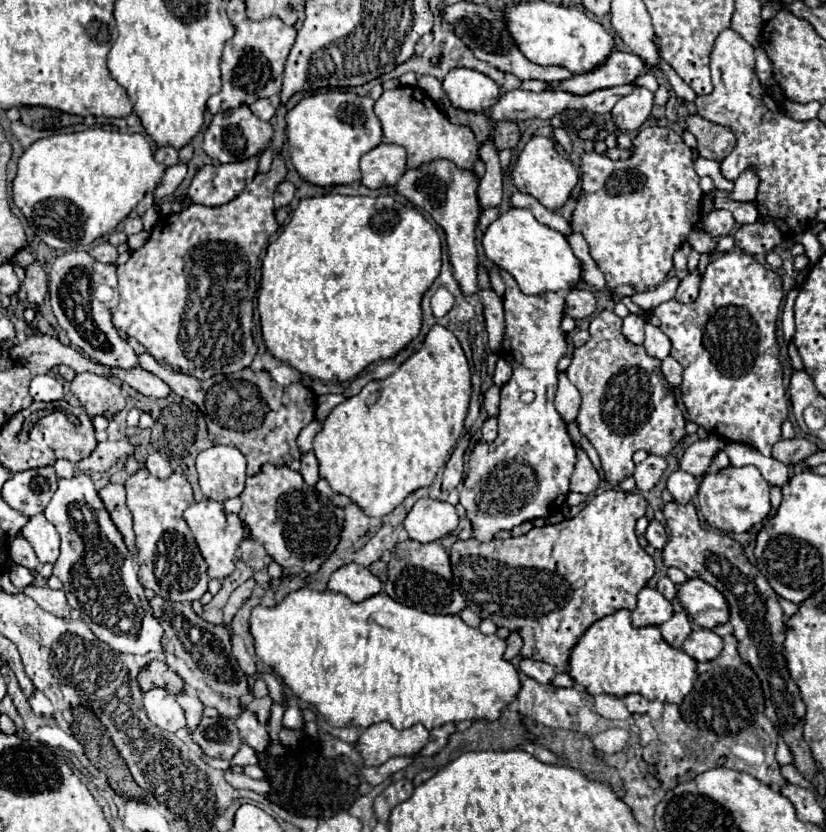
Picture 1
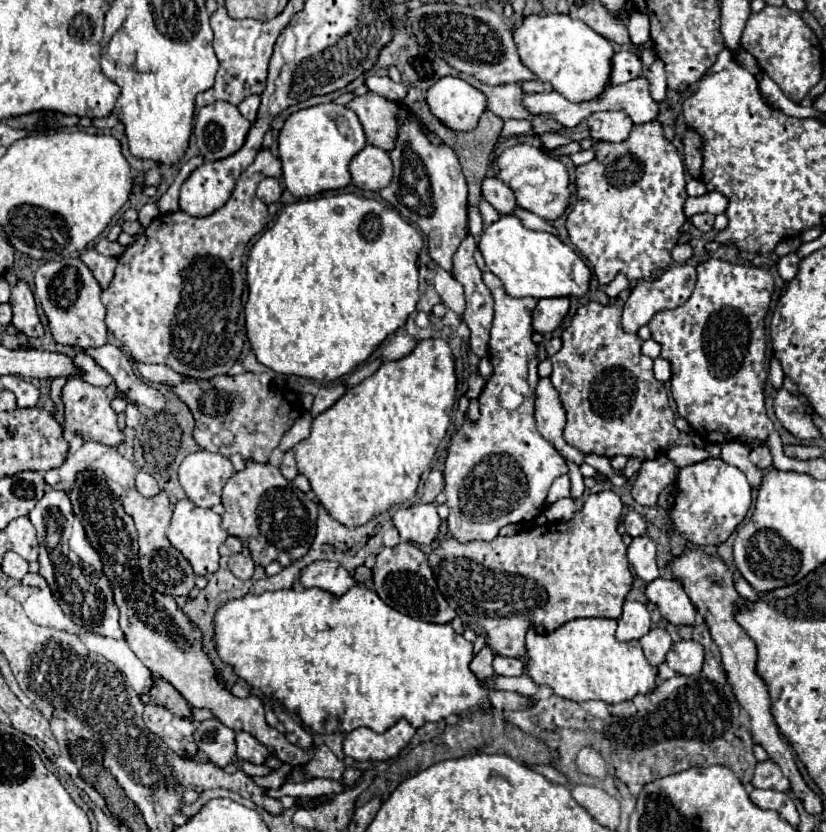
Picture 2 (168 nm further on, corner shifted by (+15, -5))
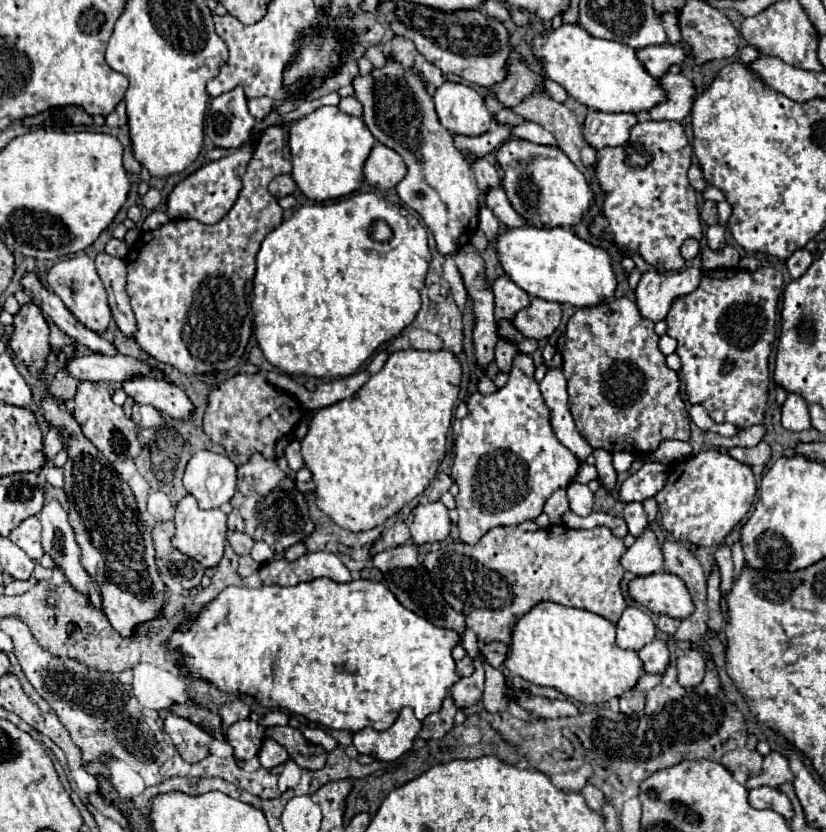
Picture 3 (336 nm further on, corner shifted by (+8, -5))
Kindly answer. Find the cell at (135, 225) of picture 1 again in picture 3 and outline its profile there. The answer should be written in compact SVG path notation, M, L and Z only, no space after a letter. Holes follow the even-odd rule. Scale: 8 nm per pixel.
M153 211L145 221L143 221L143 225L141 225L141 229L143 231L149 231L149 229L157 229L157 227L161 227L161 225L165 225L169 221L169 217L163 213L163 211Z

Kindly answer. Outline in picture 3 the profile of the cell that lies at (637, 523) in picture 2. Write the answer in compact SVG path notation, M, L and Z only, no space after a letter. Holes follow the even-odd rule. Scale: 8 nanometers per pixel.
M633 501L633 503L629 503L629 505L625 507L623 519L625 519L625 523L627 523L627 527L629 527L629 533L631 533L633 537L639 537L639 533L643 533L643 529L649 525L649 523L647 523L647 513L645 513L643 505L637 503L637 501Z

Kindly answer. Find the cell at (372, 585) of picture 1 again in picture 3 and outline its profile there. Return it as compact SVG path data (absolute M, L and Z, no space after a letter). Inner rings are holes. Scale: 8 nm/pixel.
M309 553L299 557L293 563L279 559L275 563L265 563L259 569L261 581L267 585L269 581L275 585L299 585L305 581L327 577L335 583L349 583L351 575L343 561L333 553Z

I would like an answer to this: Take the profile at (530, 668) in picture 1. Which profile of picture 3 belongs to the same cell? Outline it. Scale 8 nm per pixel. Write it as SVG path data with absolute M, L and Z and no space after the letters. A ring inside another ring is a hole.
M493 641L493 643L487 643L487 645L481 645L481 651L485 653L487 661L493 667L497 667L497 669L501 669L503 663L505 663L505 659L509 657L509 647L503 645L501 641Z

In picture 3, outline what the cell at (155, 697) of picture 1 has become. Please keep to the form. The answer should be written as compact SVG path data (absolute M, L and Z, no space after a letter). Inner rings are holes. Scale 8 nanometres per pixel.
M169 713L163 719L163 727L165 727L167 735L173 739L179 755L187 763L197 763L209 755L207 745L213 741L213 737L209 733L205 733L201 727L197 727L191 721L187 721L179 715L173 715L173 713Z

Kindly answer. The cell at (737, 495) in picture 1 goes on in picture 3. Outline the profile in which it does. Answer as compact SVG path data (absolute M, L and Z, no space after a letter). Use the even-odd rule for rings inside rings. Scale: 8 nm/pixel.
M709 449L669 467L667 485L655 499L667 533L693 547L719 547L751 509L755 491L757 483L749 465L735 461L725 451Z

